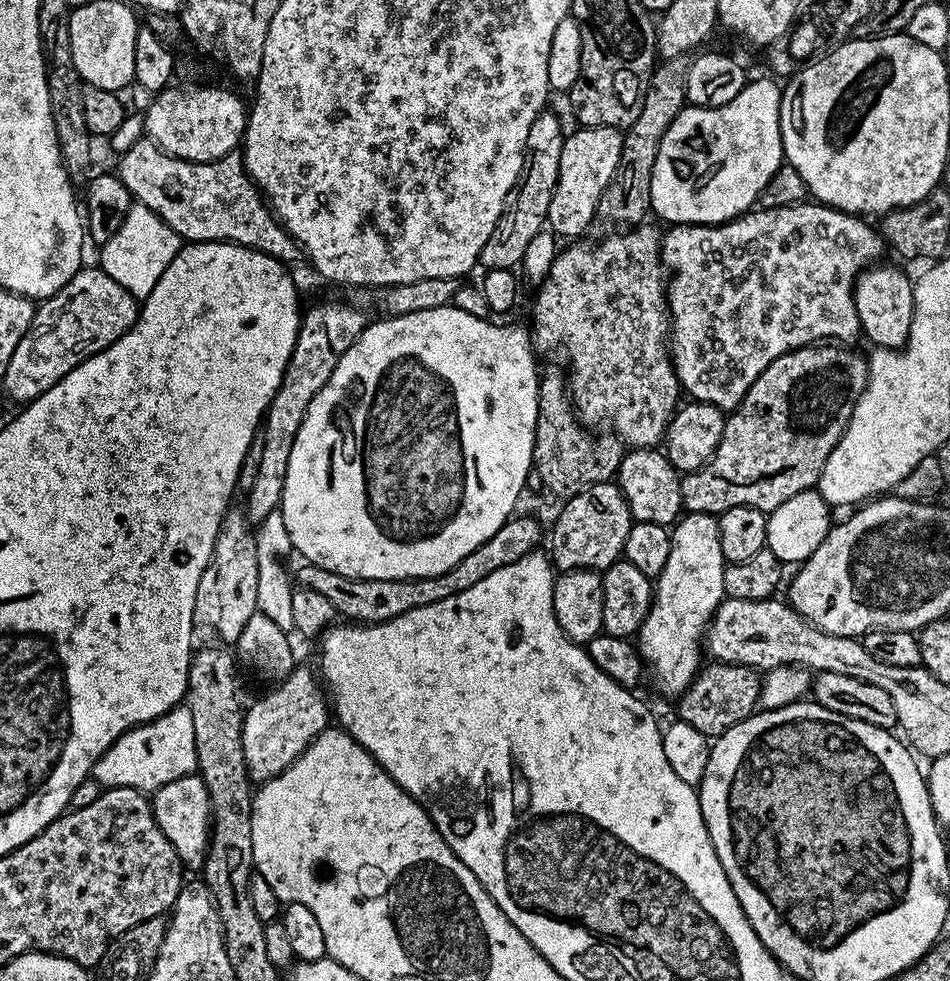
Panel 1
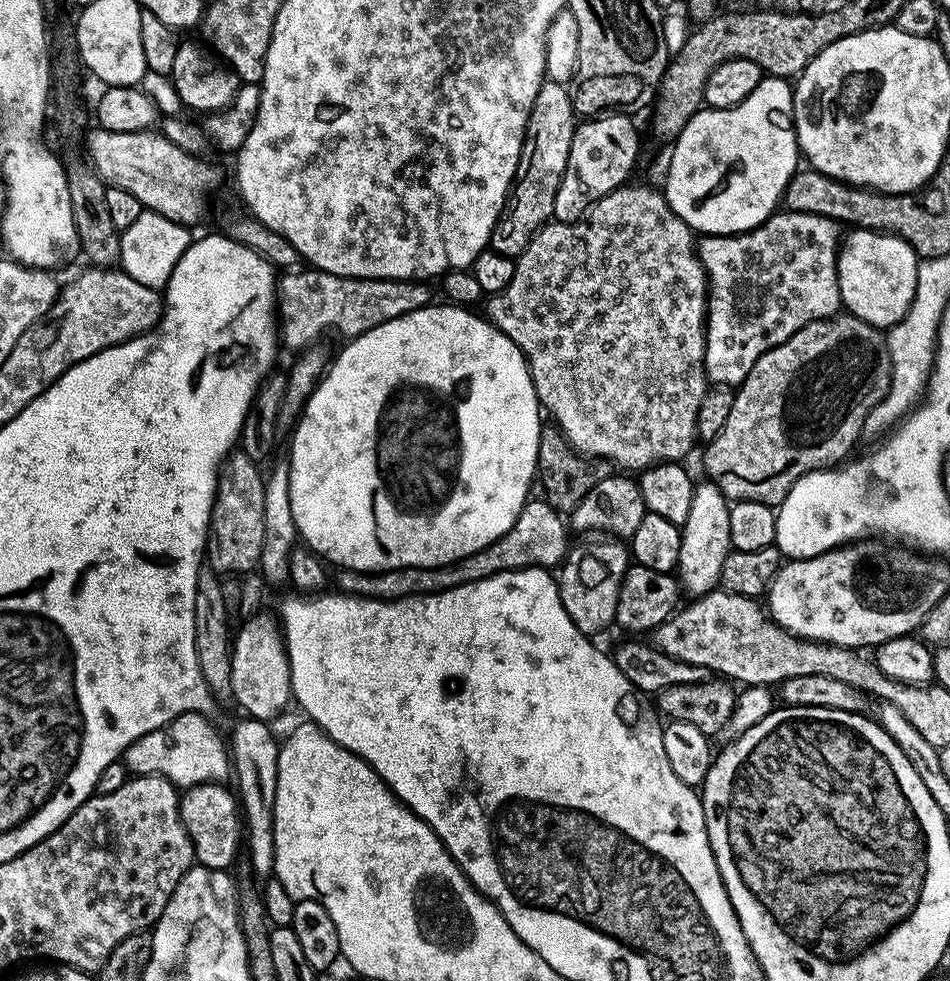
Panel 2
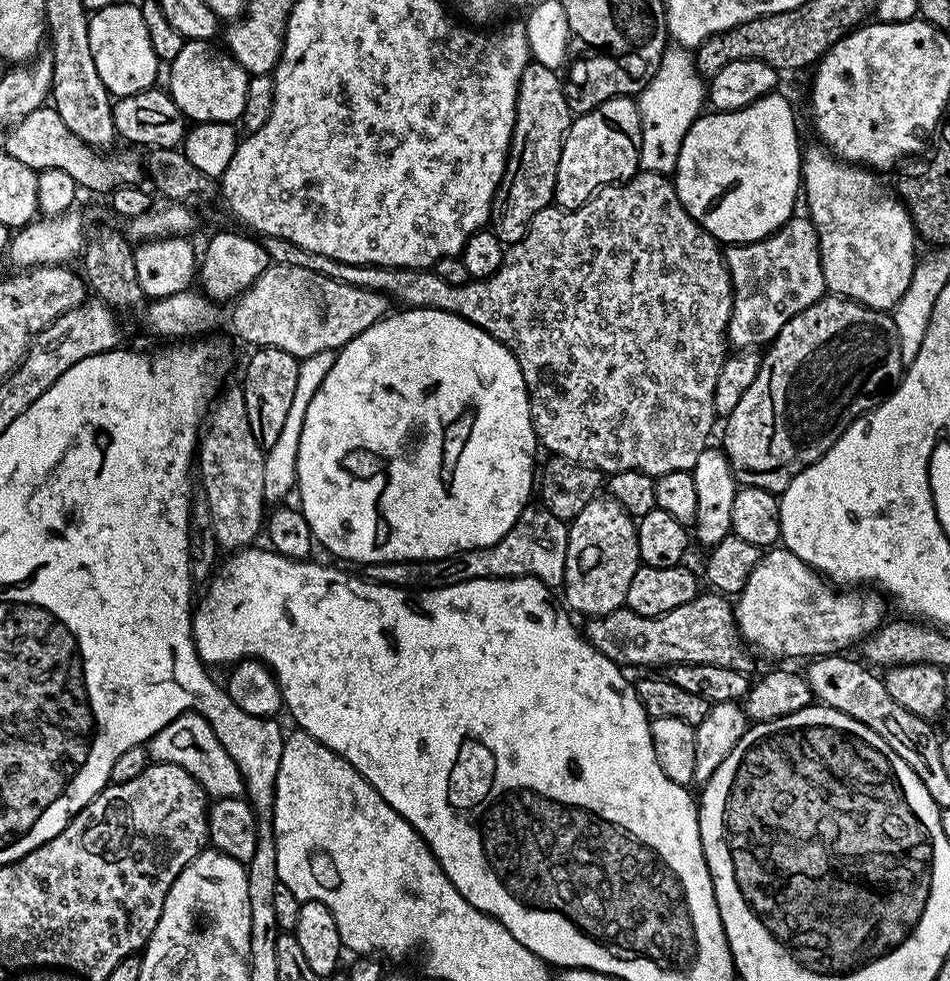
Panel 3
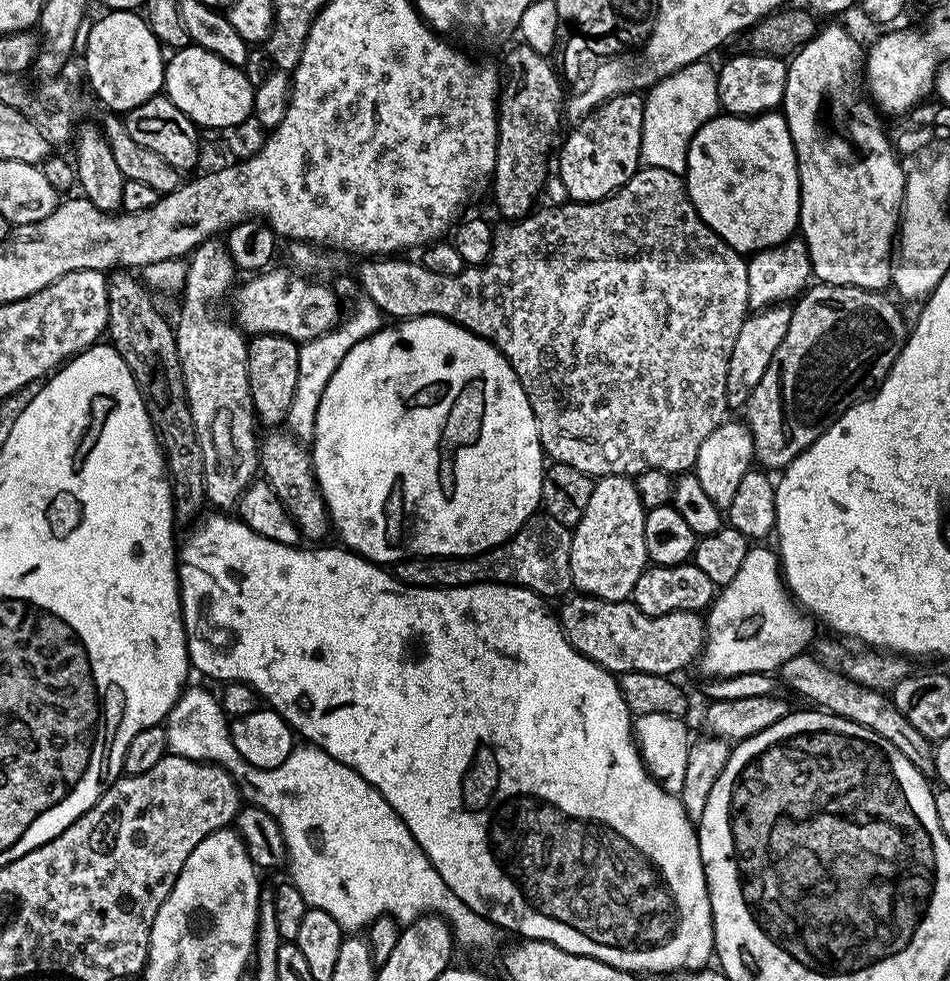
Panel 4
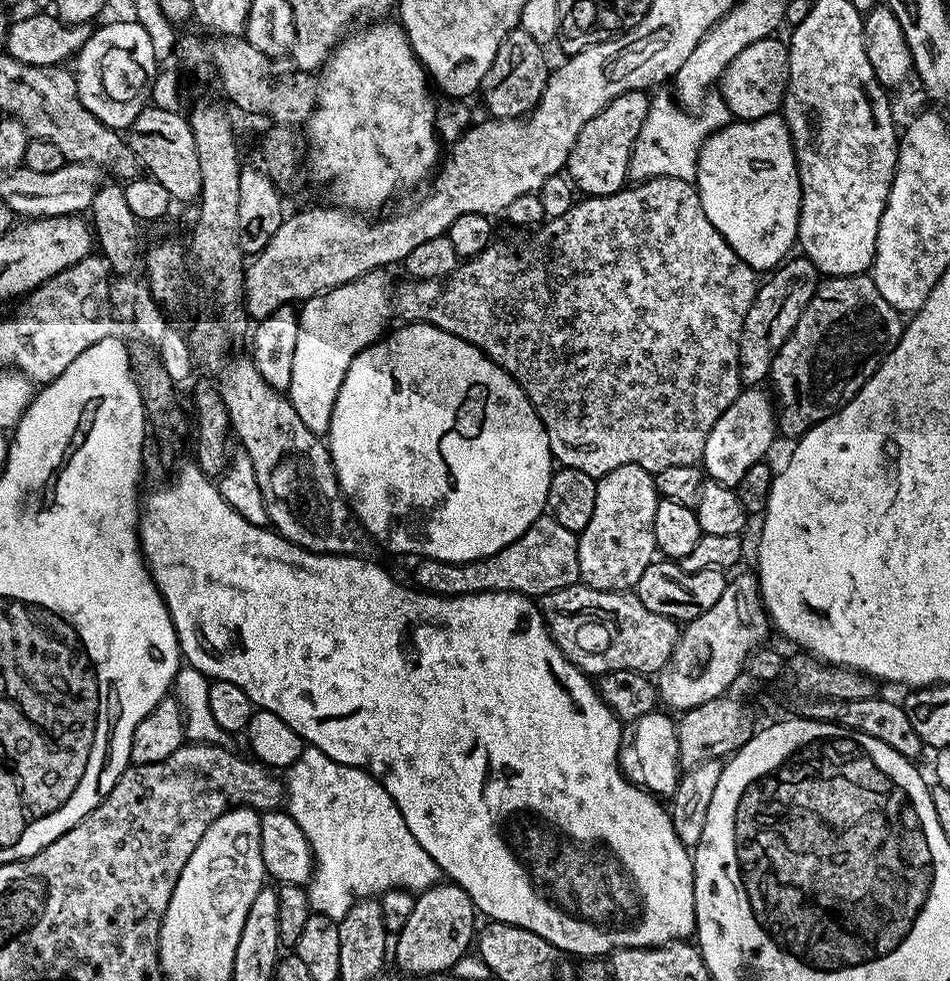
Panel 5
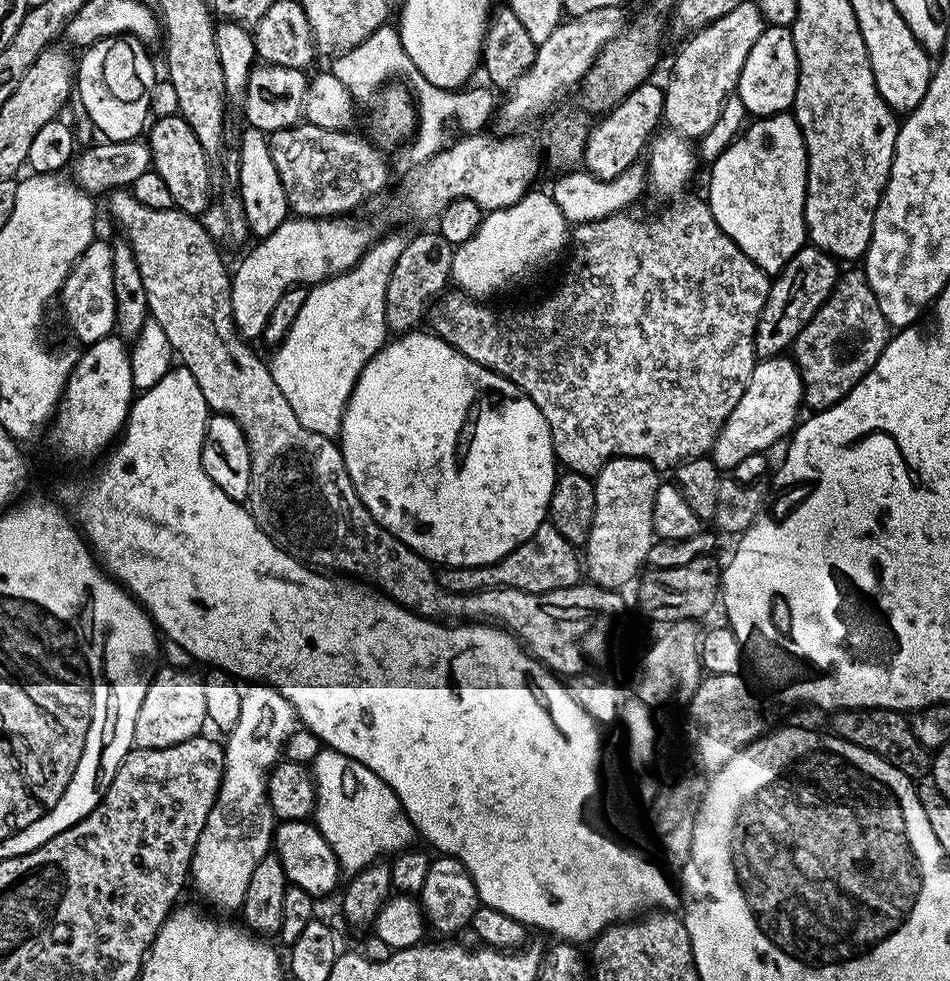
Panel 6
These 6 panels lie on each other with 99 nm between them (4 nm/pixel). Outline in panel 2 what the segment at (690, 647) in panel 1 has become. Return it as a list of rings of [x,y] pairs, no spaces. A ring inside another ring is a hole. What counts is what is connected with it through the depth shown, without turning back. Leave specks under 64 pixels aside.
[[[711,482],[697,483],[692,490],[690,514],[680,529],[682,550],[678,554],[678,580],[689,597],[705,596],[720,583],[722,562],[726,562],[729,552],[733,551],[730,542],[730,502]]]

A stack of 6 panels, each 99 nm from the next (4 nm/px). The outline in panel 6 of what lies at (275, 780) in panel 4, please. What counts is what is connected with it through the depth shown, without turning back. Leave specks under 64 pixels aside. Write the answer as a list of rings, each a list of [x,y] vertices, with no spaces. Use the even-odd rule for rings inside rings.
[[[324,746],[312,761],[310,771],[316,781],[315,826],[326,838],[330,850],[334,850],[336,861],[345,873],[355,874],[413,847],[415,840],[412,839],[418,836],[415,826],[394,790],[390,790],[374,770]]]

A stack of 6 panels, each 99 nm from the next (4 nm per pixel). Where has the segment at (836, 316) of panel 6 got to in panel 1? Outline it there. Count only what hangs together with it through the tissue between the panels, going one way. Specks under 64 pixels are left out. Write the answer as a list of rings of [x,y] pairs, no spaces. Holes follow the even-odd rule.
[[[836,342],[808,344],[804,348],[796,348],[793,352],[782,354],[782,358],[774,358],[774,362],[770,362],[770,366],[766,366],[766,370],[762,370],[762,374],[758,374],[754,386],[750,386],[750,390],[746,390],[746,394],[739,406],[731,409],[730,415],[724,422],[722,442],[718,446],[716,453],[710,458],[710,462],[706,462],[706,466],[702,466],[697,472],[685,472],[681,475],[680,489],[682,490],[682,502],[684,503],[683,511],[685,513],[710,512],[719,514],[730,510],[734,506],[750,506],[767,514],[773,512],[778,506],[782,506],[782,502],[794,498],[794,494],[802,494],[815,489],[819,482],[819,475],[822,474],[822,468],[825,466],[830,452],[834,450],[842,438],[847,424],[850,422],[851,415],[854,413],[855,403],[858,402],[859,396],[867,388],[868,375],[867,359],[864,356],[860,357],[852,349],[852,346],[841,346]]]

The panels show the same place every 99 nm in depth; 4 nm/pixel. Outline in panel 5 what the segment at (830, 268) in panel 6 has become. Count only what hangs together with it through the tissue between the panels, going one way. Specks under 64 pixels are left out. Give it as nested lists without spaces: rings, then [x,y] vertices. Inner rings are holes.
[[[807,258],[799,259],[789,259],[779,265],[769,275],[773,276],[765,284],[763,281],[756,289],[756,300],[746,314],[740,339],[741,385],[760,386],[769,379],[776,351],[784,345],[794,326],[798,326],[798,318],[802,318],[810,298],[814,298],[822,273]]]

